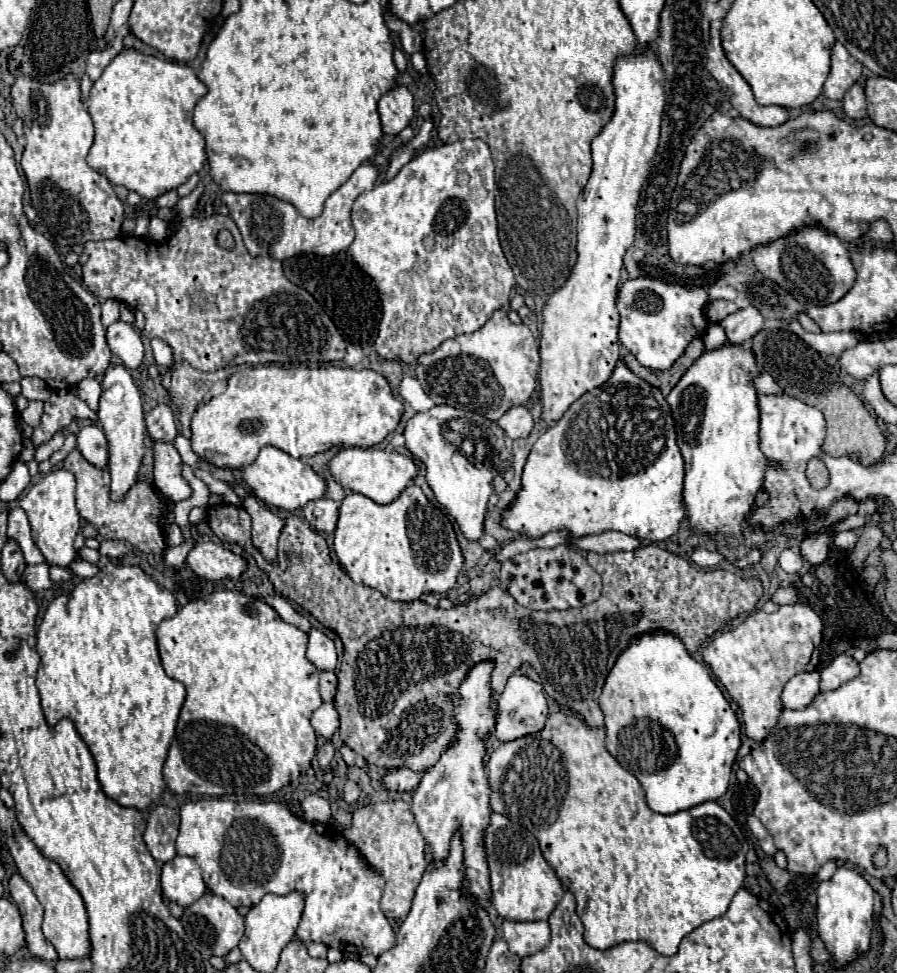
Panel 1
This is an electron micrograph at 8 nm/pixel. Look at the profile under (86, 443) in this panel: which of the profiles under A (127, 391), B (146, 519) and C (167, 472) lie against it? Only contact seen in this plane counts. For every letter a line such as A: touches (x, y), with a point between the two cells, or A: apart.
A: touches (107, 442)
B: touches (89, 461)
C: apart

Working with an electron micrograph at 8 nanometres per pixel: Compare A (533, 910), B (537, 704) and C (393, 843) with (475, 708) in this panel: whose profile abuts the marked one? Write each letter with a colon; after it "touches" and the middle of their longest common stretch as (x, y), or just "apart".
A: touches (485, 857)
B: touches (495, 716)
C: touches (419, 829)

